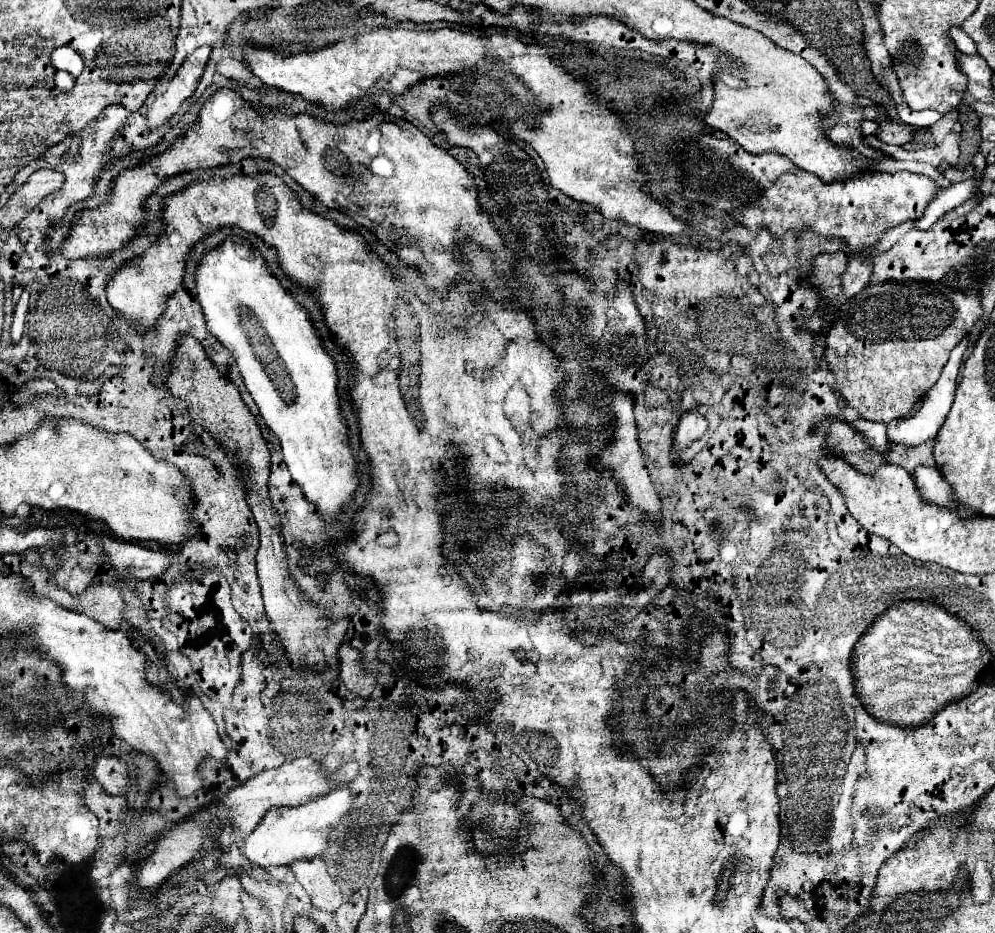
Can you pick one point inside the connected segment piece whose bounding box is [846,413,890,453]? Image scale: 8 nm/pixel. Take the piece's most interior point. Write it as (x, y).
(875, 432)

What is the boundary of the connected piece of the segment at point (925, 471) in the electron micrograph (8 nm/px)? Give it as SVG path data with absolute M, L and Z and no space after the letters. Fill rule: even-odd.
M918 467L916 473L914 473L914 483L916 483L916 487L918 487L924 501L946 507L958 513L963 519L976 517L973 513L966 511L966 507L956 507L952 503L950 487L948 487L948 483L944 481L944 477L940 475L940 471L936 467Z

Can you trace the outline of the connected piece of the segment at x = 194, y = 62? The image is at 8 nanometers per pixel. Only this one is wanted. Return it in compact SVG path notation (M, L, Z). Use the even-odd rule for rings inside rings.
M198 47L192 55L186 57L186 61L178 69L178 73L166 85L166 91L162 95L158 95L156 101L152 103L152 107L148 111L150 129L160 127L168 117L172 117L182 107L182 103L186 99L192 97L208 57L210 57L210 47Z

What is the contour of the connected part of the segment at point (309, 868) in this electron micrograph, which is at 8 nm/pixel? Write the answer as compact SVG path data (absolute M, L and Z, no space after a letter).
M300 859L298 863L290 863L288 867L296 879L302 883L302 887L310 893L312 901L322 901L322 893L332 887L332 875L328 871L326 861L322 859Z

